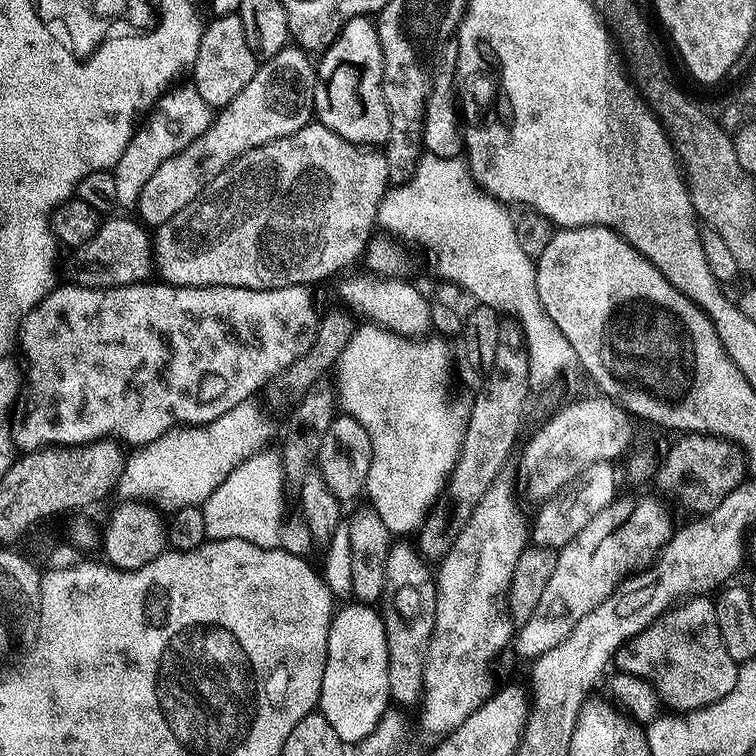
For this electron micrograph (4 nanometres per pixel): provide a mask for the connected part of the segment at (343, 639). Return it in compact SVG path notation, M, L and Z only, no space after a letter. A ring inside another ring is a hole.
M383 626L362 632L356 628L333 627L332 639L328 645L326 670L322 674L322 690L318 705L320 715L326 718L326 722L330 722L330 726L334 726L334 734L338 734L338 738L343 740L345 745L356 746L361 740L371 736L377 724L385 719L387 712L384 711L387 710L388 704L390 705L390 678L386 630Z

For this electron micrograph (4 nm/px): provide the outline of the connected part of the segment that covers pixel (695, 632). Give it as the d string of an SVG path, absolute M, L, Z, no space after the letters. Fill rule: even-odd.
M693 596L692 599L669 608L645 632L639 632L633 640L627 640L616 651L614 664L619 671L629 672L648 681L659 696L661 705L676 714L696 712L699 708L705 708L726 698L726 694L734 690L738 678L738 665L734 658L730 658L726 642L722 642L716 606L708 596Z

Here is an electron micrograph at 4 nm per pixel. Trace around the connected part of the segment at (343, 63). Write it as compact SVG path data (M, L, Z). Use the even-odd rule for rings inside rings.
M356 16L350 22L346 22L344 29L337 34L335 42L322 53L319 60L320 65L317 63L314 68L312 90L315 119L352 144L387 145L390 138L390 110L386 110L386 98L382 94L384 59L375 23L368 16Z

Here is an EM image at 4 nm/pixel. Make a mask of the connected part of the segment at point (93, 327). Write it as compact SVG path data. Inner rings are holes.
M67 282L61 288L53 287L49 291L48 295L43 296L43 298L36 303L35 306L30 310L30 314L26 314L24 319L20 322L20 330L18 333L18 352L24 355L24 364L22 372L22 404L24 404L28 409L20 416L16 423L12 426L12 442L13 445L21 453L25 452L36 452L45 446L79 446L81 444L94 444L99 440L108 440L116 435L115 439L119 441L121 445L126 446L126 444L134 444L132 446L143 446L150 444L162 438L167 432L171 432L174 428L179 428L181 426L199 426L201 424L209 424L214 422L216 418L222 418L222 414L226 414L230 410L234 410L234 406L238 406L242 402L247 400L252 400L255 397L255 392L258 393L261 390L266 389L266 387L271 383L276 376L282 374L292 362L297 361L301 358L302 354L310 350L311 344L314 342L316 336L316 331L319 328L321 313L316 313L316 304L312 301L312 296L307 287L303 284L295 284L294 286L286 286L285 288L271 288L270 290L250 290L249 288L235 288L234 286L210 286L209 288L180 288L177 284L170 284L167 282L145 282L143 284L127 284L121 288L83 288L82 285L75 282Z

